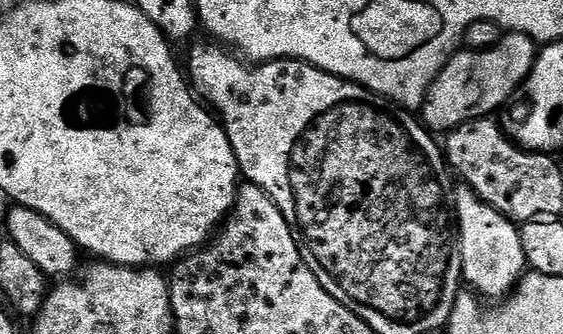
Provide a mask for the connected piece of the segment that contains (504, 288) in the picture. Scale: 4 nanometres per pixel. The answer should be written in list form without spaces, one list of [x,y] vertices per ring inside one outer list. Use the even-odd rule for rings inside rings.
[[[462,187],[459,190],[459,193],[453,194],[452,208],[456,218],[465,284],[483,298],[505,298],[513,293],[514,286],[522,280],[528,269],[519,226],[484,203],[471,189]]]

